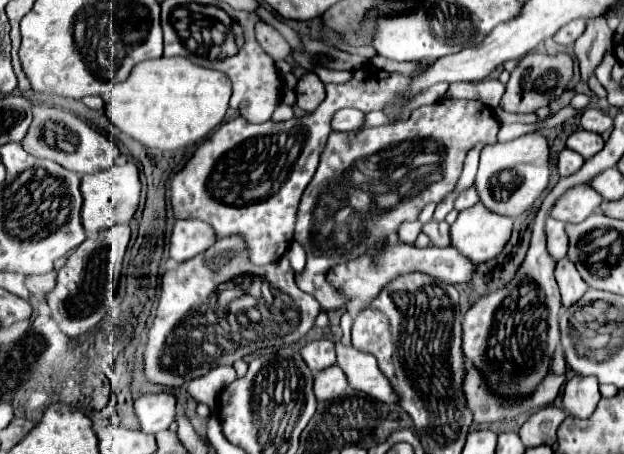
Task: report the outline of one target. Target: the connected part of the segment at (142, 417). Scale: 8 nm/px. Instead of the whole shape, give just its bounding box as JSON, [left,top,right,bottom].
[135,392,175,434]

